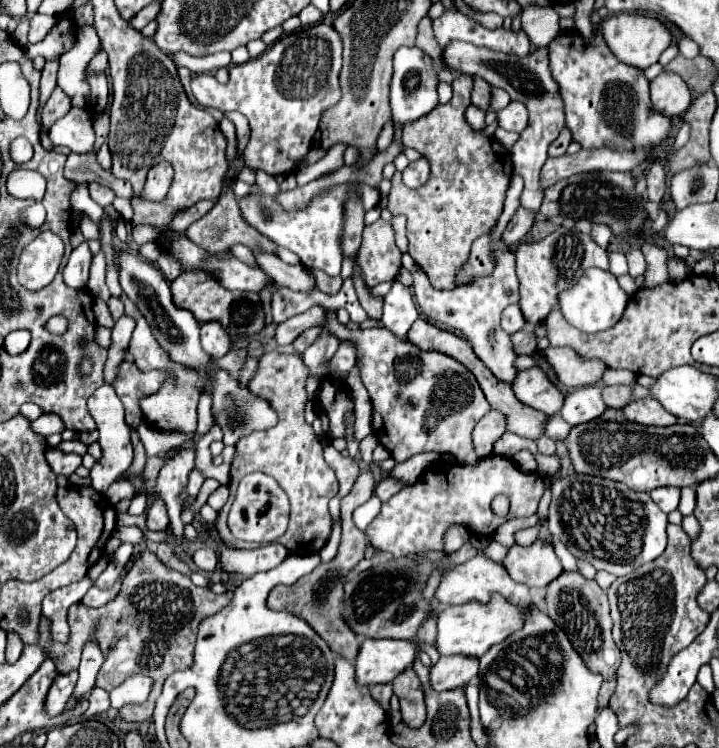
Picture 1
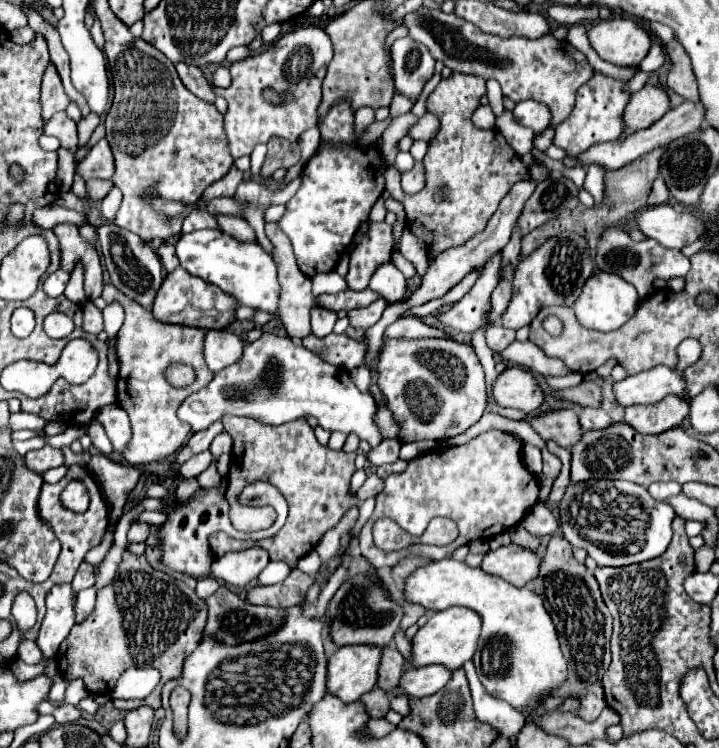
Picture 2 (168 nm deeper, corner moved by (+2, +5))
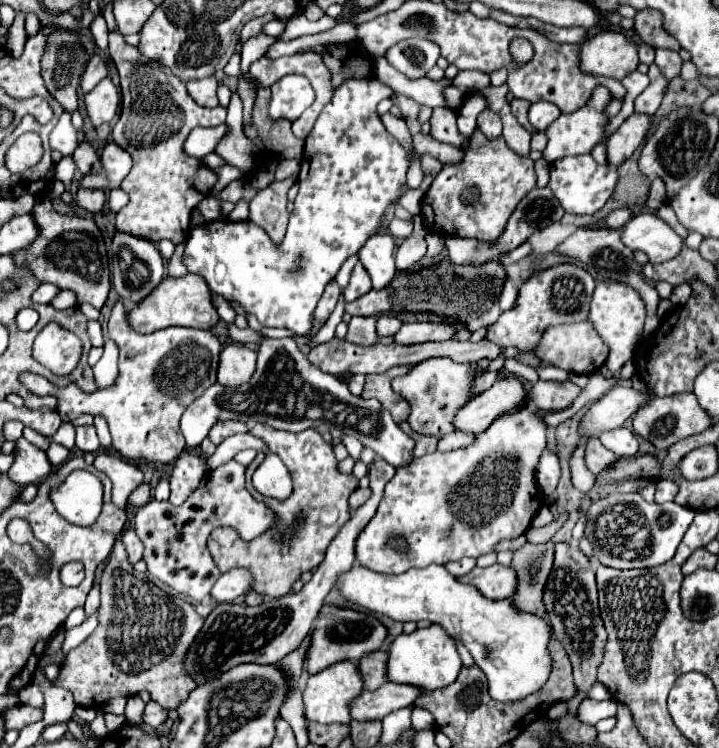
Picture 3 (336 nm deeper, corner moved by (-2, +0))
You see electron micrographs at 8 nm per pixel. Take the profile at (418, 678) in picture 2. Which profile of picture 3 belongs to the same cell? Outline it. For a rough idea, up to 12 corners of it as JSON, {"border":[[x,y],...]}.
{"border":[[384,683],[350,701],[356,721],[384,719],[412,705],[422,691]]}

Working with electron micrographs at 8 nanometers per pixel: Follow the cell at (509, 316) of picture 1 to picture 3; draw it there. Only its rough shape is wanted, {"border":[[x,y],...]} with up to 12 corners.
{"border":[[406,323],[392,337],[398,345],[452,339],[450,323]]}

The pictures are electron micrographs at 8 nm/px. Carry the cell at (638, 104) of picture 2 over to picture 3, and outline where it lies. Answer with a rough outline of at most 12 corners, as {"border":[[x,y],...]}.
{"border":[[634,113],[608,137],[608,165],[620,167],[644,143],[648,115]]}

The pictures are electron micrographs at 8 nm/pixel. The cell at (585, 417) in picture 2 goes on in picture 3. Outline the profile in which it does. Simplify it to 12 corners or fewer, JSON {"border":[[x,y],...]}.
{"border":[[626,427],[600,437],[622,457],[638,455],[638,437]]}

